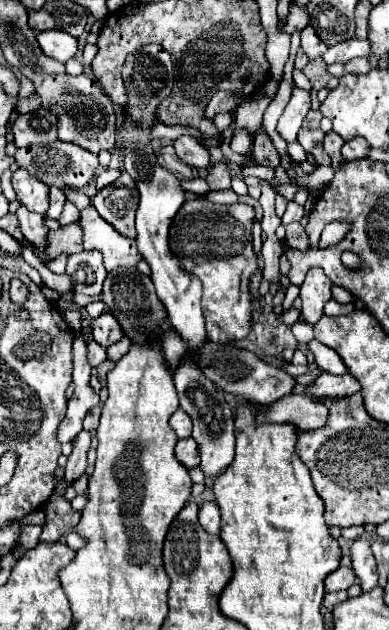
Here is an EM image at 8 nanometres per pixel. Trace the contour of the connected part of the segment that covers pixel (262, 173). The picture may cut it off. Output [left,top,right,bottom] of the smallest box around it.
[242,166,285,187]

